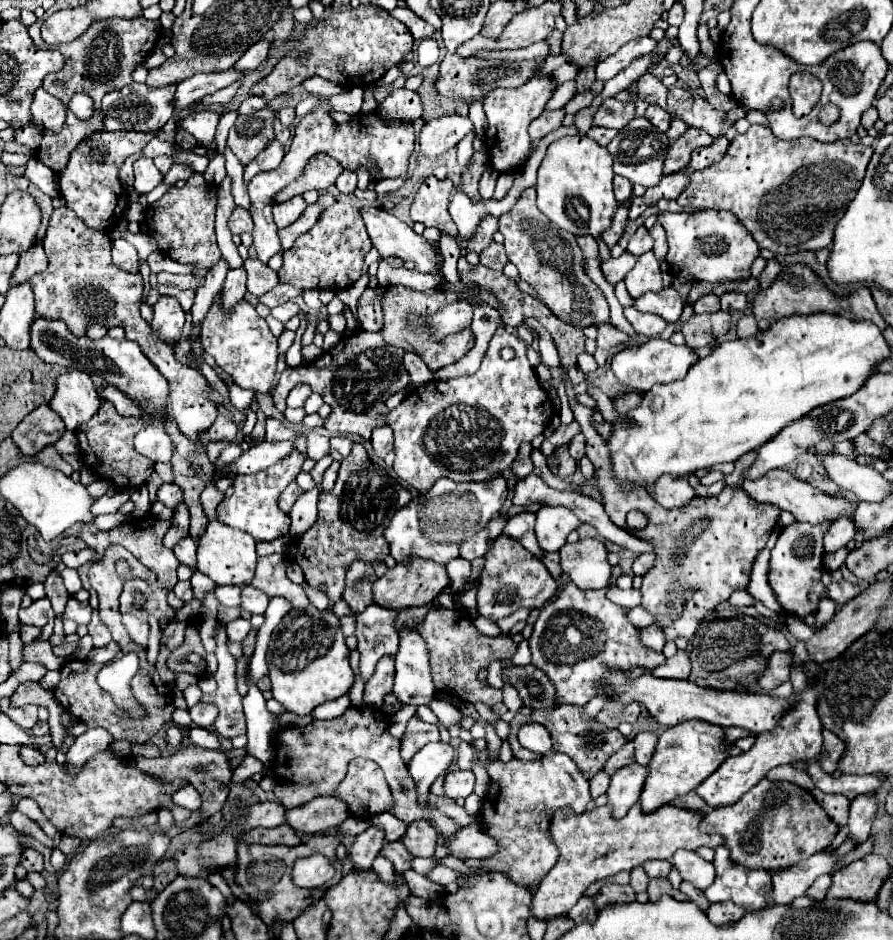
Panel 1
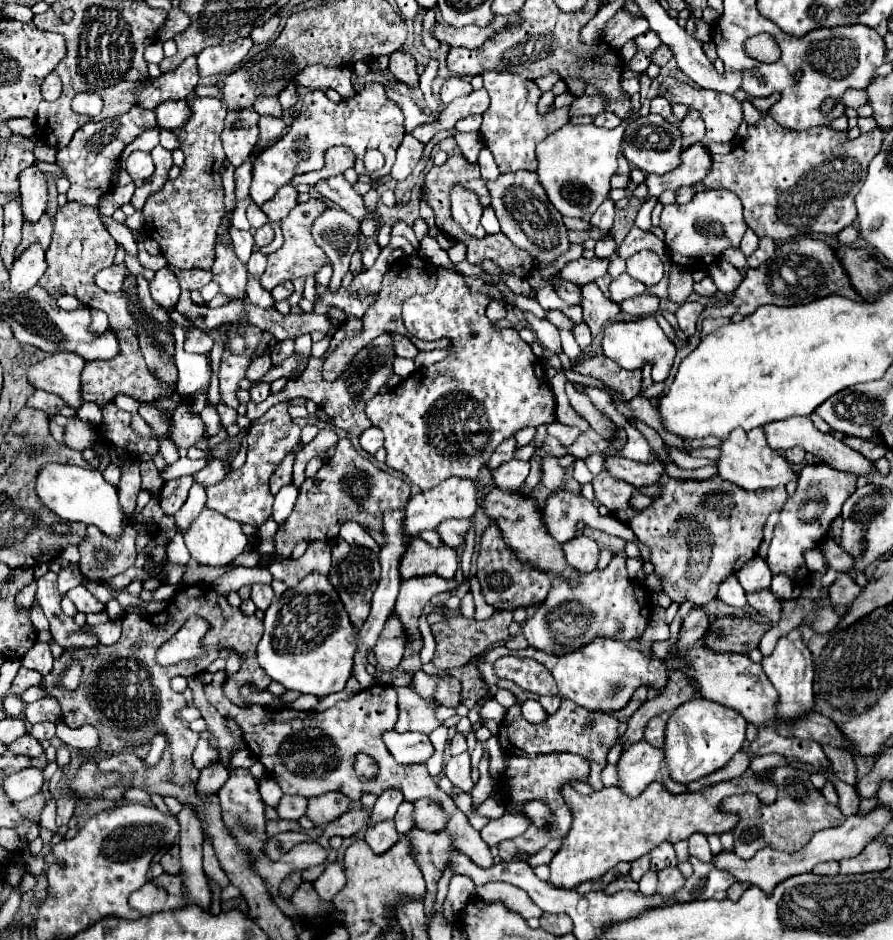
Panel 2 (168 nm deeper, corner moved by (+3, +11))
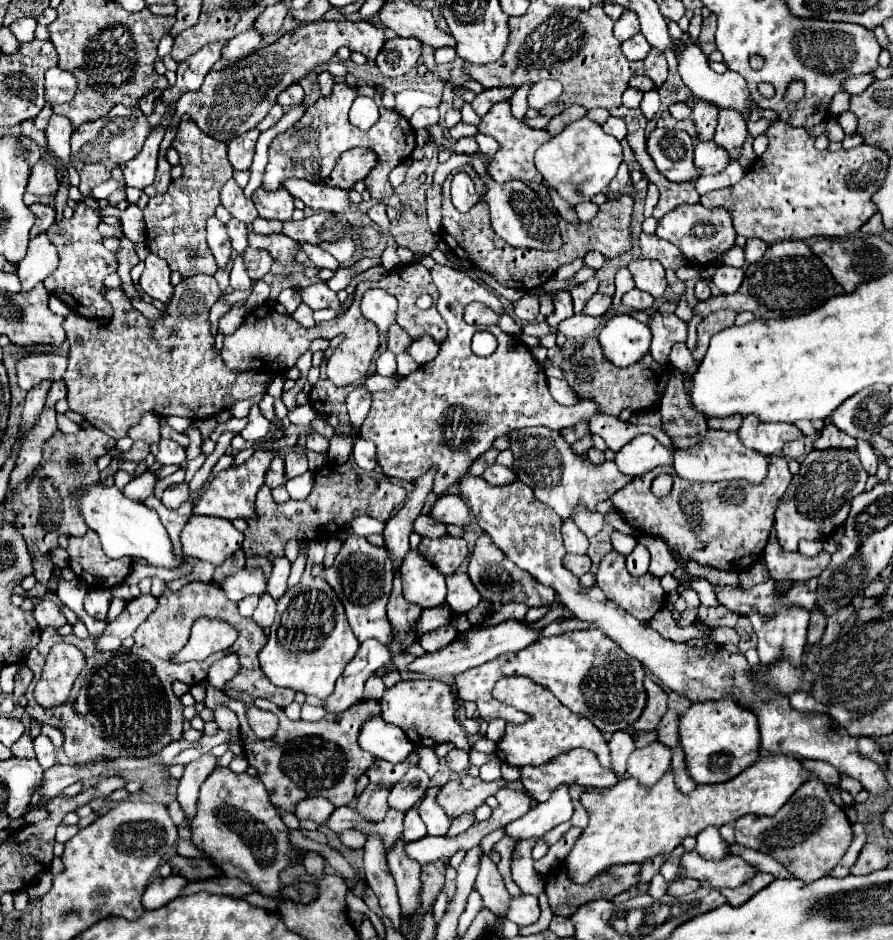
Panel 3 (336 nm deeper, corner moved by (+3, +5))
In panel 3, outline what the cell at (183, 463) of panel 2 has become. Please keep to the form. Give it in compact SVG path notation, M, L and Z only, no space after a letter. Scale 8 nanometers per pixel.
M145 471L141 477L135 477L127 483L127 487L123 489L123 493L133 499L133 501L141 501L145 503L145 499L149 499L151 495L155 495L155 485L161 481L161 477L155 471Z

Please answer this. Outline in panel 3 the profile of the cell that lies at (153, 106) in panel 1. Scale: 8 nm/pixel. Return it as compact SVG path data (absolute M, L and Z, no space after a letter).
M213 43L197 51L195 55L187 57L177 67L177 83L161 93L161 101L167 105L173 105L183 93L197 91L205 79L205 75L213 69L213 65L219 61L219 51L225 43Z

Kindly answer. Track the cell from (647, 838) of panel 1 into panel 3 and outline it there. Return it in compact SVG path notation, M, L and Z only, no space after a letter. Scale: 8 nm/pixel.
M775 755L759 759L735 779L719 785L697 785L687 795L675 787L671 773L665 773L649 789L641 789L639 783L629 777L621 779L607 793L585 791L581 795L581 805L589 813L589 825L561 861L563 869L573 883L585 885L613 865L643 863L655 855L669 855L685 837L695 837L705 827L723 827L749 813L771 817L807 777L809 773L795 757Z

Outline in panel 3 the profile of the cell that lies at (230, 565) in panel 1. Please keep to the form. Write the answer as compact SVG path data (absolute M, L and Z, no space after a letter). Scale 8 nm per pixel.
M191 515L181 531L181 543L187 557L197 557L219 567L241 547L243 533L227 519Z

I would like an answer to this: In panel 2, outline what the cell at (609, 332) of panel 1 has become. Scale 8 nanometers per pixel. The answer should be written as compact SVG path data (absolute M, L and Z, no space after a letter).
M597 283L583 285L581 293L583 293L583 299L581 299L583 319L589 325L591 333L597 335L597 333L601 333L603 325L609 323L619 313L619 305L613 303L611 299L607 299L601 293L601 289L597 287Z

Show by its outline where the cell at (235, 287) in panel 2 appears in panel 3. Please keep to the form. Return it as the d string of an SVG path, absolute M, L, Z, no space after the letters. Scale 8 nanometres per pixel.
M211 217L207 221L207 243L209 243L209 249L213 251L217 267L227 269L227 265L231 261L233 247L231 247L229 235L225 231L225 225L217 217Z

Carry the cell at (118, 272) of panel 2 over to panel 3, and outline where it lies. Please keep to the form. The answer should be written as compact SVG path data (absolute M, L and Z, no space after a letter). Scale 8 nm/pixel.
M193 275L193 277L185 277L177 287L175 287L175 295L169 303L169 309L165 311L163 319L159 323L155 321L147 321L137 309L133 309L133 305L129 303L129 299L125 297L125 293L121 287L117 289L111 289L111 287L103 287L103 295L105 299L113 305L113 319L105 325L105 327L99 327L99 321L87 321L87 319L79 319L79 317L65 317L65 327L67 327L67 337L69 337L69 345L71 345L71 351L69 351L69 365L67 365L67 371L63 375L63 381L67 385L67 401L71 405L71 411L75 413L81 413L83 417L87 417L87 421L97 427L99 431L107 433L109 437L113 439L121 439L127 435L127 429L131 425L135 425L135 421L139 421L139 415L143 411L155 411L157 415L161 417L169 417L169 415L179 415L179 417L189 417L191 421L199 421L199 419L207 419L207 417L213 417L217 415L219 411L223 411L225 407L229 407L231 399L233 401L241 401L241 399L251 399L255 395L261 395L267 391L267 385L269 385L269 379L271 375L265 373L265 371L227 371L227 367L223 367L223 361L221 357L217 357L213 353L213 339L211 339L211 325L209 325L209 309L217 303L217 299L221 297L221 291L217 287L217 281L215 277L209 277L209 275Z

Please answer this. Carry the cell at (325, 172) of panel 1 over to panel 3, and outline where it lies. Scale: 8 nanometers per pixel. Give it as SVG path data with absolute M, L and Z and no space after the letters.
M349 149L337 159L337 165L331 171L327 185L351 189L355 181L365 179L365 175L371 171L373 165L375 153L371 153L369 149Z

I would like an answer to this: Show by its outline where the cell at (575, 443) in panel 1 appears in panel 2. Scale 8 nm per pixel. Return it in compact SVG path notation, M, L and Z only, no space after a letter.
M589 429L589 431L585 431L585 433L581 433L581 435L577 437L577 441L569 447L569 453L575 455L577 459L585 459L585 457L591 455L591 453L605 451L607 445L609 445L609 443L607 443L605 439L601 439L593 429Z

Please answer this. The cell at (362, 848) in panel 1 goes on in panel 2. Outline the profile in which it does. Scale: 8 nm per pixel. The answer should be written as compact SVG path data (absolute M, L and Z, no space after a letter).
M387 789L387 793L381 793L373 811L371 811L369 825L375 825L385 819L393 819L397 813L397 807L401 803L403 803L403 793L399 793L399 789Z

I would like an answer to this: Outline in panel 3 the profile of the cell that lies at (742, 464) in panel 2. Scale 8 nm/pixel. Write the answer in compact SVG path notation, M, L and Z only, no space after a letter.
M709 429L705 439L687 449L687 451L675 451L675 473L681 479L687 481L697 481L697 483L715 483L715 481L731 481L731 479L745 479L751 485L759 485L765 481L767 471L769 471L769 461L771 457L761 455L755 449L749 449L741 443L737 433L727 433L727 431L713 431Z

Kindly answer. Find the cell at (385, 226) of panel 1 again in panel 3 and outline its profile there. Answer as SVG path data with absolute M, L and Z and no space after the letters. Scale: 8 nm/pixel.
M287 179L283 187L293 195L299 197L307 207L315 211L329 211L329 213L345 213L351 207L349 191L341 187L327 187L319 183L311 183L305 179Z

